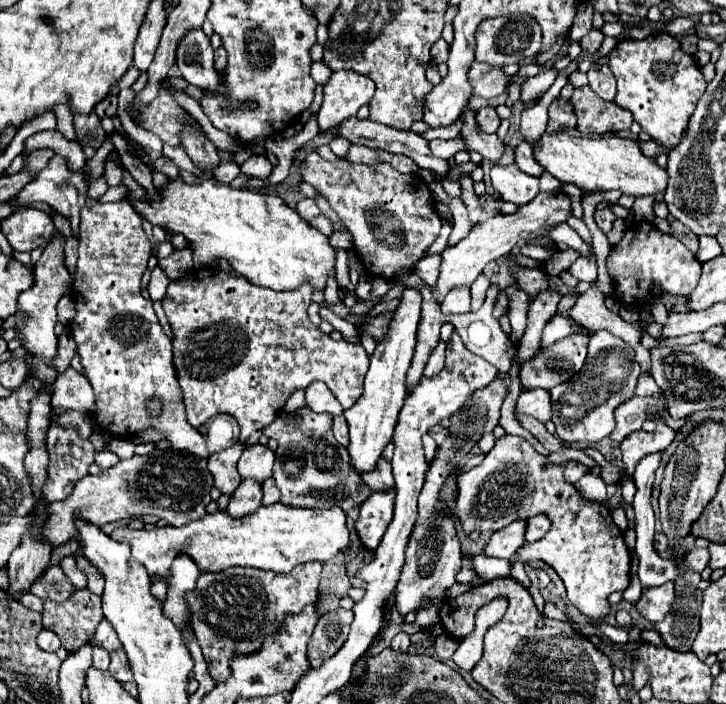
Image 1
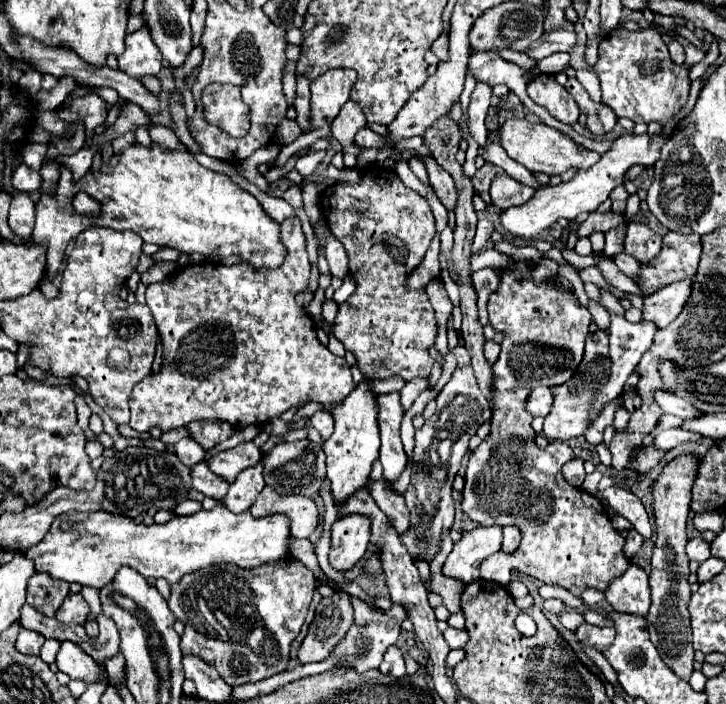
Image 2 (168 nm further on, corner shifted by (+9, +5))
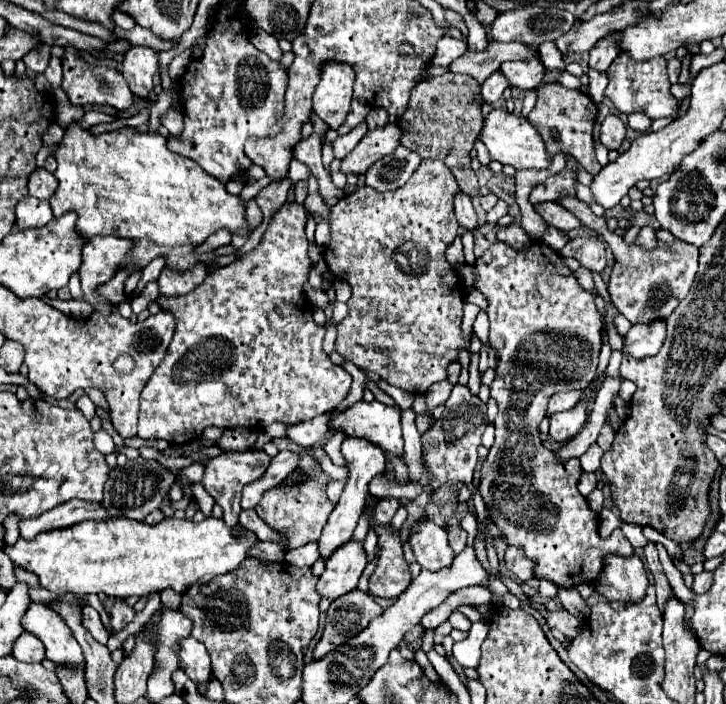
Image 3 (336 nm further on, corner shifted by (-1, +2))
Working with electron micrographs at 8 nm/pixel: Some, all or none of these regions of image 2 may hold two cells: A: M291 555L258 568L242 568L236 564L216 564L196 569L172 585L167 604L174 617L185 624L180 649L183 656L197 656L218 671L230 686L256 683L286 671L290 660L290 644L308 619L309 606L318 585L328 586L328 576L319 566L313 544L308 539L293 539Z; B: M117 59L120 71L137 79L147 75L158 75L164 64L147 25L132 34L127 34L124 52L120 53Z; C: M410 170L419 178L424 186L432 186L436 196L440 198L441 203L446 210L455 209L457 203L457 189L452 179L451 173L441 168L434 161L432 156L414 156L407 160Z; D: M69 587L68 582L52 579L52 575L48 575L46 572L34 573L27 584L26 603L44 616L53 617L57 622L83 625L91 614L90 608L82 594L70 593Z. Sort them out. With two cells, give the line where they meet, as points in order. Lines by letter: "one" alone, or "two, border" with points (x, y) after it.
A: two, border (290, 555), (296, 557), (307, 568), (317, 585)
B: one
C: two, border (413, 157), (416, 157), (423, 163), (431, 185)
D: two, border (69, 592), (61, 604), (54, 616)

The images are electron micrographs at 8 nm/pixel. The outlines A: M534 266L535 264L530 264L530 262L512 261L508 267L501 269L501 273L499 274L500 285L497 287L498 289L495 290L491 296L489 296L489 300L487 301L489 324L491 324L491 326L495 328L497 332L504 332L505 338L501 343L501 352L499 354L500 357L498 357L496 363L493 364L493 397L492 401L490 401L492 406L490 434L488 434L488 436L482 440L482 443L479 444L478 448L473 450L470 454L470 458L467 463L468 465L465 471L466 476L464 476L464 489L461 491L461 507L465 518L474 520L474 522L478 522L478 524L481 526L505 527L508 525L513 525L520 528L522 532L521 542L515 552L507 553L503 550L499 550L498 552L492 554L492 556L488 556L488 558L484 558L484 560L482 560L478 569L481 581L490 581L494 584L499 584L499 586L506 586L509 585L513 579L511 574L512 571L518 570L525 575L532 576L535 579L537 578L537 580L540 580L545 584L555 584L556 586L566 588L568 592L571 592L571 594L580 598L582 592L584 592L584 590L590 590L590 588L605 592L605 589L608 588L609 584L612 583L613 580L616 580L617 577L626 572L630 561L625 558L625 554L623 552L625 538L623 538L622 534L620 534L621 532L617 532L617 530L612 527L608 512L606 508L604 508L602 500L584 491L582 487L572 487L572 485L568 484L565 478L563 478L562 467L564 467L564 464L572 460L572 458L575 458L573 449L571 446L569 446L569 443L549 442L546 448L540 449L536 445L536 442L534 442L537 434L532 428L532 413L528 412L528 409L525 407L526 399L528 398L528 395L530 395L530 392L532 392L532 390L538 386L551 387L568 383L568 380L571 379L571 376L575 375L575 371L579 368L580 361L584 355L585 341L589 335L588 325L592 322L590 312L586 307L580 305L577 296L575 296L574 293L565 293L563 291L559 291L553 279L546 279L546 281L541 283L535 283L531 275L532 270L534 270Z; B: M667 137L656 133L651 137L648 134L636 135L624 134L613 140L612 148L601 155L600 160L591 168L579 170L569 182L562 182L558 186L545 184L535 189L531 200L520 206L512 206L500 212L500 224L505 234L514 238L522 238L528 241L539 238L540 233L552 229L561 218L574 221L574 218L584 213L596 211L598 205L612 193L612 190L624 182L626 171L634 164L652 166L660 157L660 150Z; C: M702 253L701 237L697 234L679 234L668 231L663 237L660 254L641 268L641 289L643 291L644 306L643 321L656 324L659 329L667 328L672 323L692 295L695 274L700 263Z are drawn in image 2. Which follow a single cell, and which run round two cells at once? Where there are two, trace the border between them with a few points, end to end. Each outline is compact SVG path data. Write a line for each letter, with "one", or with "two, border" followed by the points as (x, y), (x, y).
A: one
B: one
C: two, border (694, 277), (688, 276), (672, 281), (643, 296)

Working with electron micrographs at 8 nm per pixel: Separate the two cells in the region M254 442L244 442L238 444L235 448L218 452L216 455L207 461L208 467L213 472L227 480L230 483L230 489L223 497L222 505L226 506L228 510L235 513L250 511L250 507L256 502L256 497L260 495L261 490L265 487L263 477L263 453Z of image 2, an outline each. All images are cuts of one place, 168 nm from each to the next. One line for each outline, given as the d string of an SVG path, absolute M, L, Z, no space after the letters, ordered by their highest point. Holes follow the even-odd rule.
M252 441L244 442L243 444L238 444L235 448L212 455L207 464L213 474L232 483L236 479L236 476L240 475L240 472L261 463L263 453L260 449Z
M258 463L240 472L234 482L230 483L230 489L221 500L222 505L235 513L250 511L264 487L263 465Z

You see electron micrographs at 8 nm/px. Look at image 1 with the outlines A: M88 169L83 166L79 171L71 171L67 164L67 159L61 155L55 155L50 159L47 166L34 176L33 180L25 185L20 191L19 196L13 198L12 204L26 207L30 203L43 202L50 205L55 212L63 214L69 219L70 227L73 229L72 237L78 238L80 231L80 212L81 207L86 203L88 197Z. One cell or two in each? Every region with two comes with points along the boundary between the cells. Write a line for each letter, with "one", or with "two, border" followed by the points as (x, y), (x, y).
A: one

